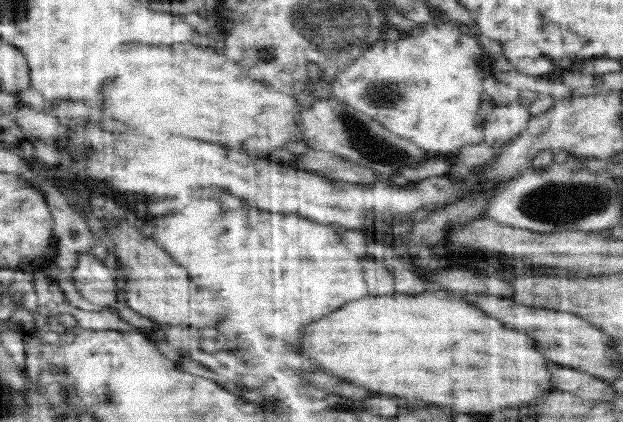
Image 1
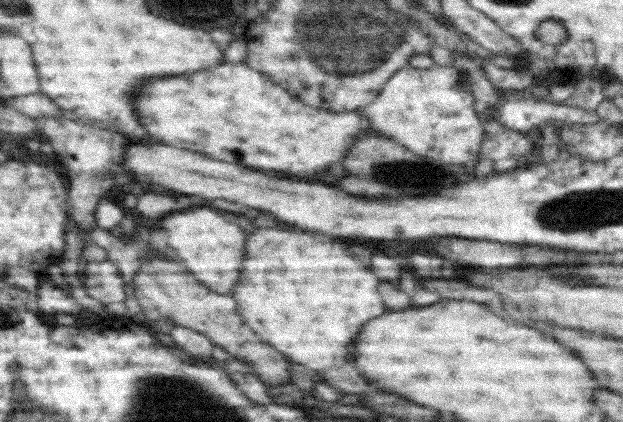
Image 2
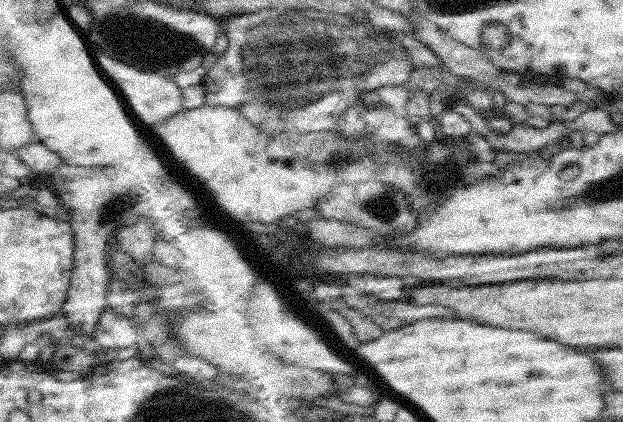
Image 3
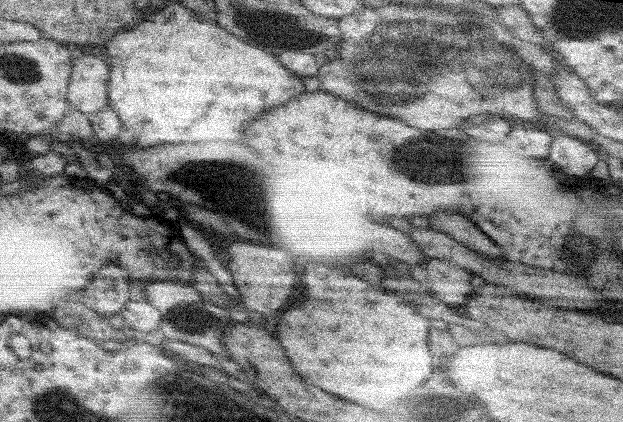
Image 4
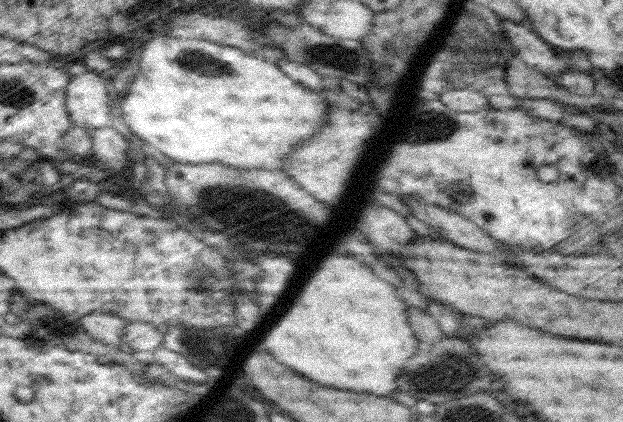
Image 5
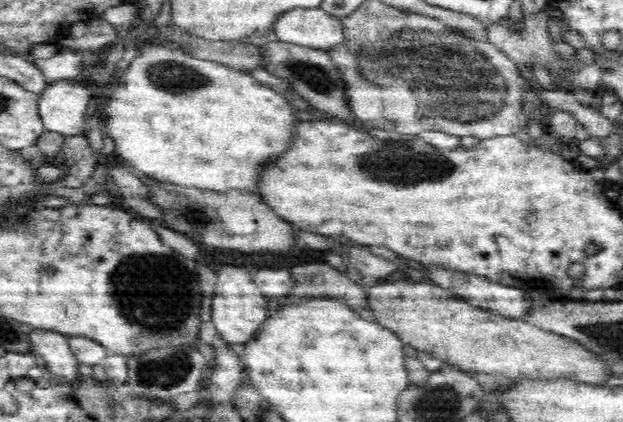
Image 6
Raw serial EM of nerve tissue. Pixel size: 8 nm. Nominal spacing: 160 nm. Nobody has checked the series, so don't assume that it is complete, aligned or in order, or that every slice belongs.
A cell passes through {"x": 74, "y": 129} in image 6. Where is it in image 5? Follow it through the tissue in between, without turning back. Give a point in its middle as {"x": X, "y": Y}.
{"x": 86, "y": 99}

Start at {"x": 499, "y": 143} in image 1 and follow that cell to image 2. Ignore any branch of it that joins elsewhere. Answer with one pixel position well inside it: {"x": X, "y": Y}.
{"x": 521, "y": 117}

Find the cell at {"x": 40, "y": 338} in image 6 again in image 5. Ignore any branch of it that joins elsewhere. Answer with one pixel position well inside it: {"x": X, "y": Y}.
{"x": 108, "y": 328}

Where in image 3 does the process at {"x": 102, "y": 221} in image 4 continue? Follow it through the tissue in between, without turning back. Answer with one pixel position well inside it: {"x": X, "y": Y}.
{"x": 14, "y": 267}

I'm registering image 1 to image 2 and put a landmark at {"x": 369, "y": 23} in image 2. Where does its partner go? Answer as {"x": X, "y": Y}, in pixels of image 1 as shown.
{"x": 364, "y": 15}

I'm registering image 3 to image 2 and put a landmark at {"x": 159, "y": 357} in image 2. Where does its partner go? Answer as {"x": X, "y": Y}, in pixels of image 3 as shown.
{"x": 163, "y": 386}

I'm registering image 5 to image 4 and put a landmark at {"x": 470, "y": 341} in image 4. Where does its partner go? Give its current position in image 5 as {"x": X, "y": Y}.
{"x": 435, "y": 306}

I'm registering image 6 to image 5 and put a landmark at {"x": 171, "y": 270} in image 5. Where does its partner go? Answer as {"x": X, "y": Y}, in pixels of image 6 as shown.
{"x": 118, "y": 271}

